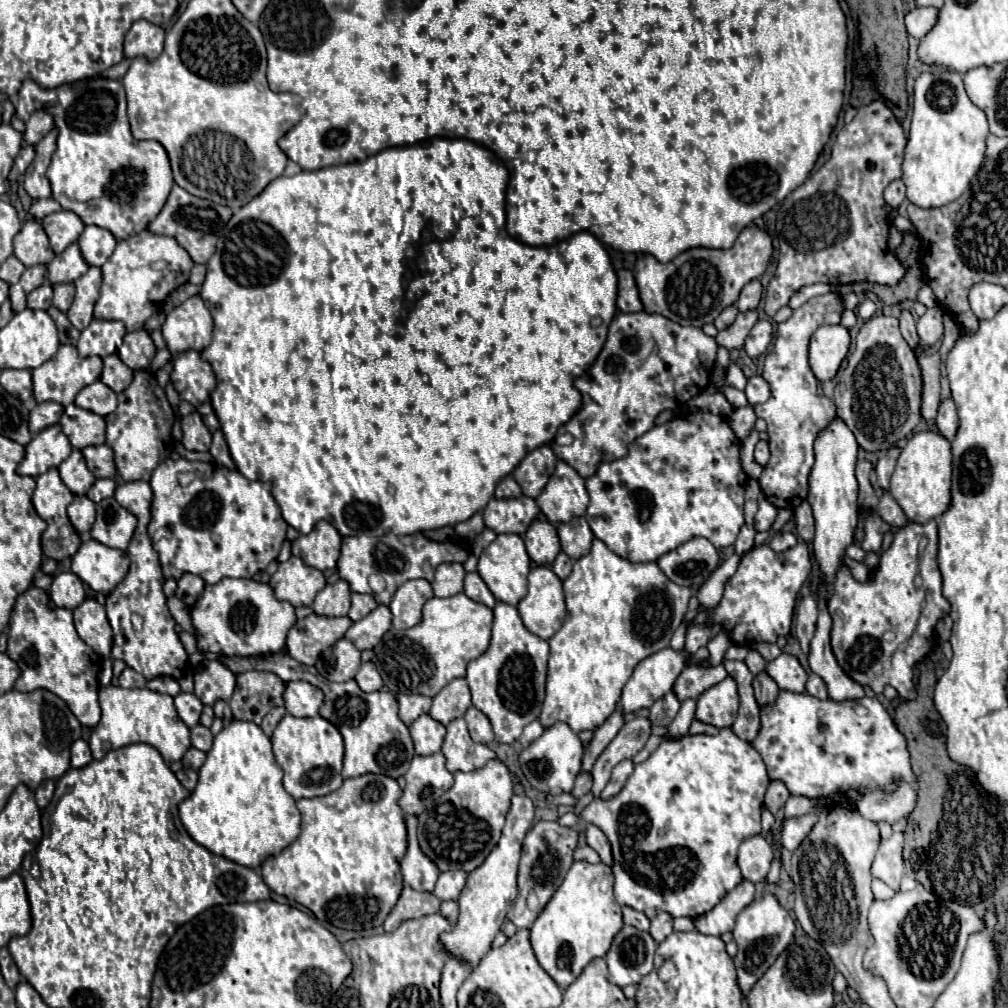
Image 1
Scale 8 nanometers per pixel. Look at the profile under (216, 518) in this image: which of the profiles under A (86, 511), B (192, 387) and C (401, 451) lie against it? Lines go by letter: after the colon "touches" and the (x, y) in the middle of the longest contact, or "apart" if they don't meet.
A: apart
B: apart
C: touches (269, 490)

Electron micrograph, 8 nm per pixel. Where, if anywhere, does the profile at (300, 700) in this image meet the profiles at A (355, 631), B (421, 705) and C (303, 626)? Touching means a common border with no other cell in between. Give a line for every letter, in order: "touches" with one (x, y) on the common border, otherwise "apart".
A: apart
B: apart
C: apart

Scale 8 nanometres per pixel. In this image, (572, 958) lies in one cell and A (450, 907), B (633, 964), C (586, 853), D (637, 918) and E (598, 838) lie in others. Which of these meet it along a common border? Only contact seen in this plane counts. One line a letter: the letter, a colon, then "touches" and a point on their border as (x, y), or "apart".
A: apart
B: touches (612, 940)
C: touches (587, 861)
D: touches (621, 914)
E: touches (606, 864)

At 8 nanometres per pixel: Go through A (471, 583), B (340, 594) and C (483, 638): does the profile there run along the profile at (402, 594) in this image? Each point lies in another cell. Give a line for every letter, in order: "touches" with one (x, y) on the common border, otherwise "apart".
A: apart
B: apart
C: touches (420, 618)

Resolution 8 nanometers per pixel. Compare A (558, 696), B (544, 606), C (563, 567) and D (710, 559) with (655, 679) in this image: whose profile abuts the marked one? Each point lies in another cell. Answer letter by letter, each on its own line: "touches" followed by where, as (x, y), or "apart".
A: touches (633, 671)
B: apart
C: apart
D: apart

